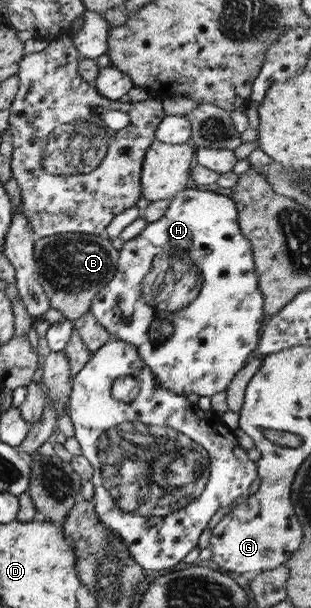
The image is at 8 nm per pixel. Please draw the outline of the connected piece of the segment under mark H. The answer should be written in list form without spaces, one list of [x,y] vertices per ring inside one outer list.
[[[189,185],[172,197],[168,208],[158,220],[149,222],[138,236],[124,241],[117,252],[118,262],[111,281],[91,300],[89,313],[94,315],[96,322],[103,326],[112,338],[135,346],[140,360],[152,371],[162,388],[177,395],[194,392],[198,396],[209,397],[225,391],[232,377],[245,365],[245,361],[254,355],[261,327],[267,319],[263,314],[263,296],[258,290],[258,279],[254,274],[251,244],[242,236],[237,223],[237,210],[231,198],[215,193],[212,188],[204,190]]]

